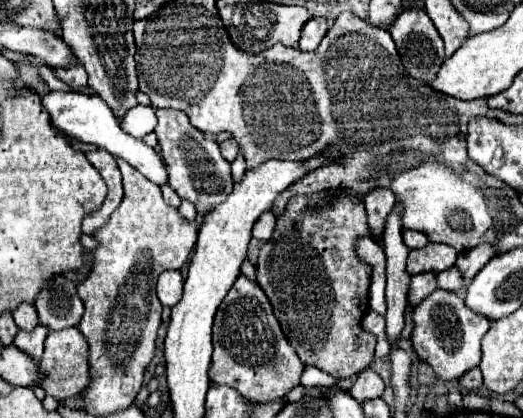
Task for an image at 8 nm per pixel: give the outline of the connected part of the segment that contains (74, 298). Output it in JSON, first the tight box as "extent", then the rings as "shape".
{"extent":[34,276,84,330],"shape":[[[64,276],[54,278],[52,284],[40,292],[34,306],[38,310],[40,324],[50,330],[78,326],[84,314],[84,304],[76,294],[74,282]]]}

